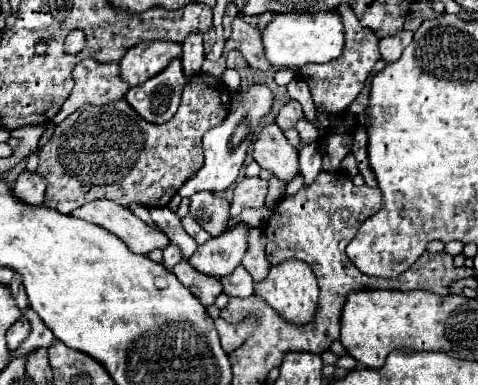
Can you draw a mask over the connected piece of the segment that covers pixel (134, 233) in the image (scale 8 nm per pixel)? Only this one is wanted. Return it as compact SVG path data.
M97 199L97 201L85 203L83 207L75 209L71 215L111 231L133 253L147 255L153 249L165 249L169 245L169 239L163 231L153 229L151 225L135 217L129 207L117 205L109 199Z

